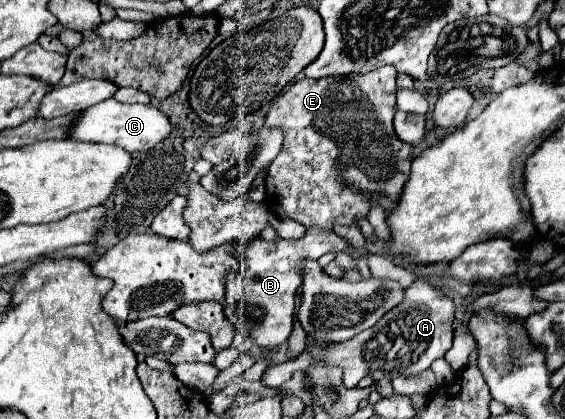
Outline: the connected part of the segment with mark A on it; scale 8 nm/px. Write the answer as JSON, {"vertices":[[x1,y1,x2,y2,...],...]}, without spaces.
{"vertices":[[415,281,409,289,405,289,405,299,403,303,399,303,395,309,391,309,389,313,385,313,377,325,373,325,371,329,355,335,349,341,343,343,331,343,331,345,319,345,313,349,305,349,295,361,285,361,281,365,271,365,267,367,267,371,263,373,263,383,269,387,281,387,287,379,291,379,291,375,299,369,309,369,309,365,315,365,315,361,327,361,329,365,341,365,343,367,343,379,345,385,357,387,357,383,365,377,371,375,375,381,379,379,393,379,395,375,417,375,423,369,427,369,435,359,443,357,453,341,453,329,451,329,451,321,453,321,453,313,455,313,455,303,439,289,431,287,427,281]]}

